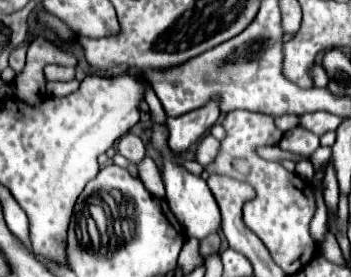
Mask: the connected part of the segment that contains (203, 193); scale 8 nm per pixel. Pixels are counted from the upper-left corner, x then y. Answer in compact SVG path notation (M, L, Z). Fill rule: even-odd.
M153 123L153 129L151 129L151 145L157 151L159 161L161 161L161 179L163 179L165 189L167 189L167 197L165 199L167 199L171 211L175 213L175 217L179 219L179 223L183 225L187 237L203 239L203 237L215 233L219 229L219 225L221 225L219 205L217 205L213 193L209 191L205 179L199 177L199 175L189 173L181 163L175 161L175 157L171 155L171 149L167 145L167 139L169 139L167 125L165 123Z

